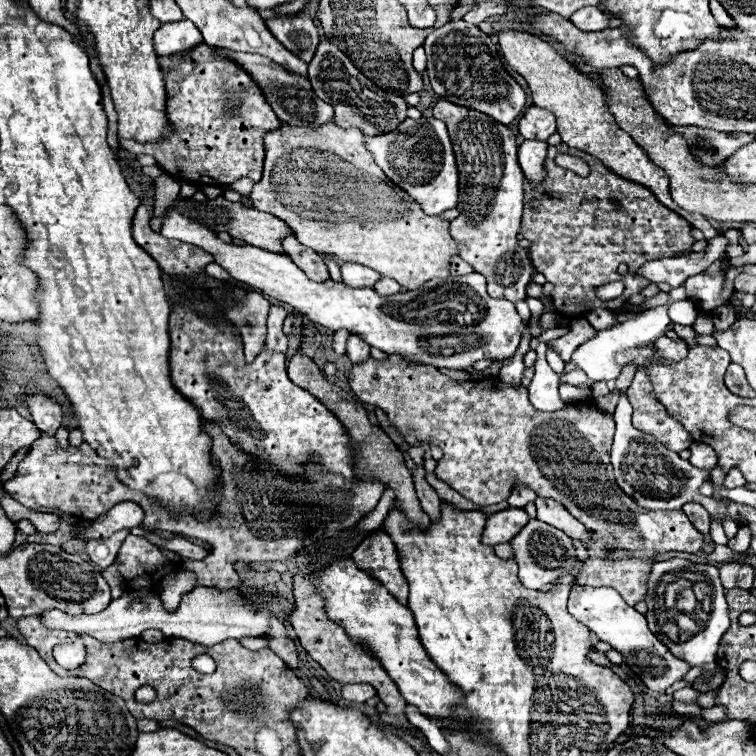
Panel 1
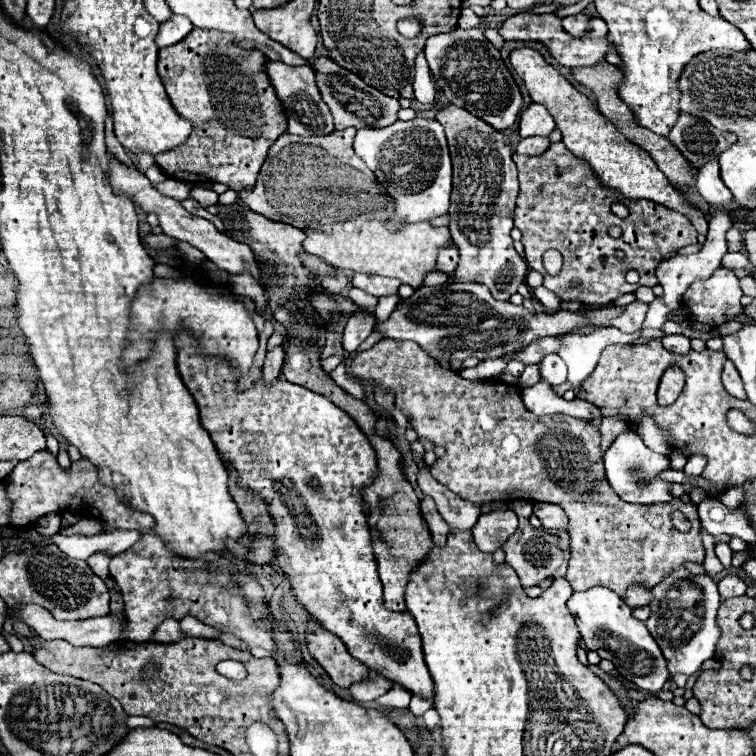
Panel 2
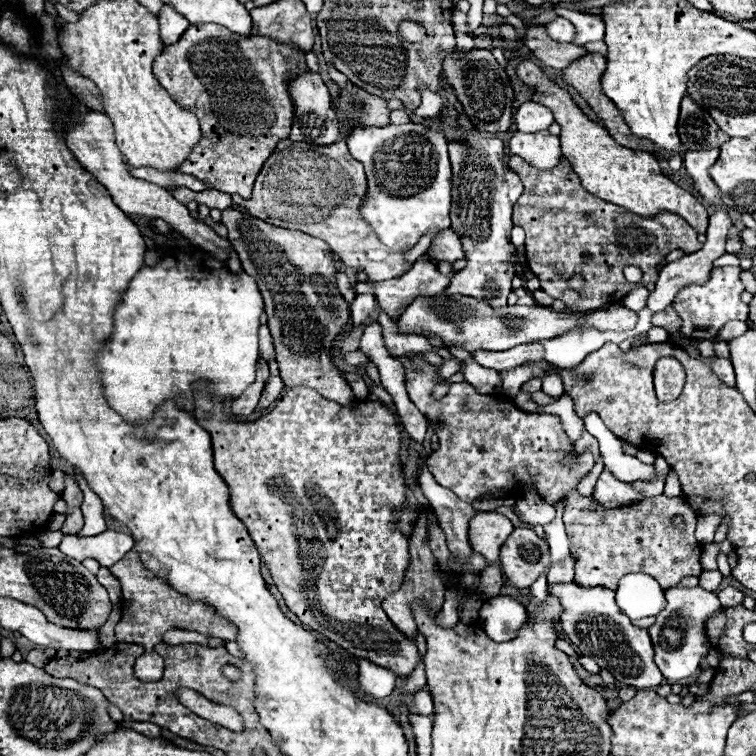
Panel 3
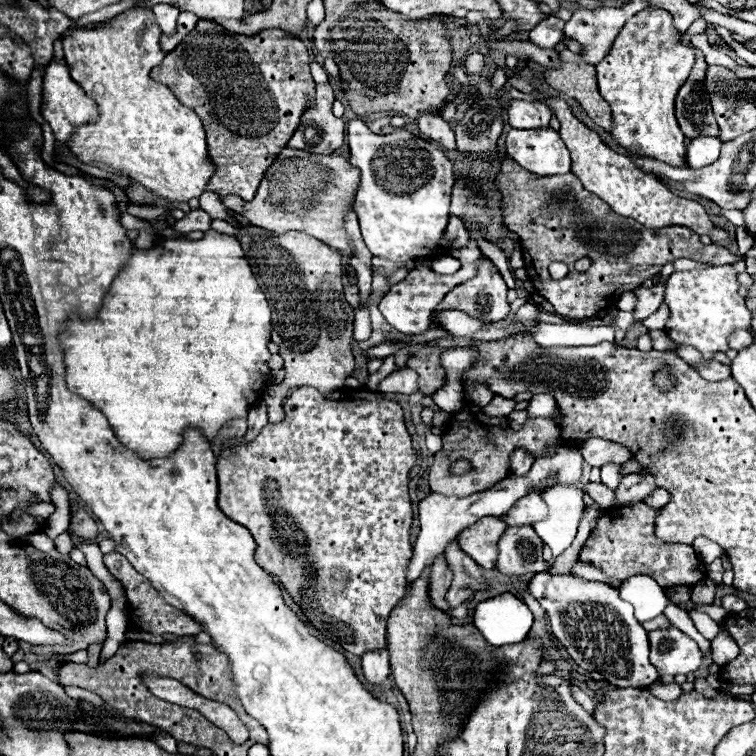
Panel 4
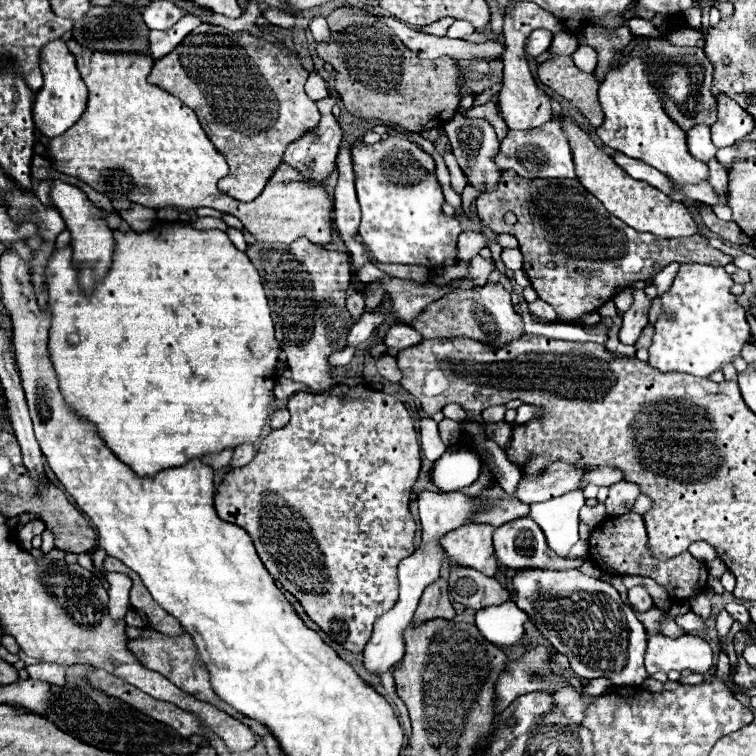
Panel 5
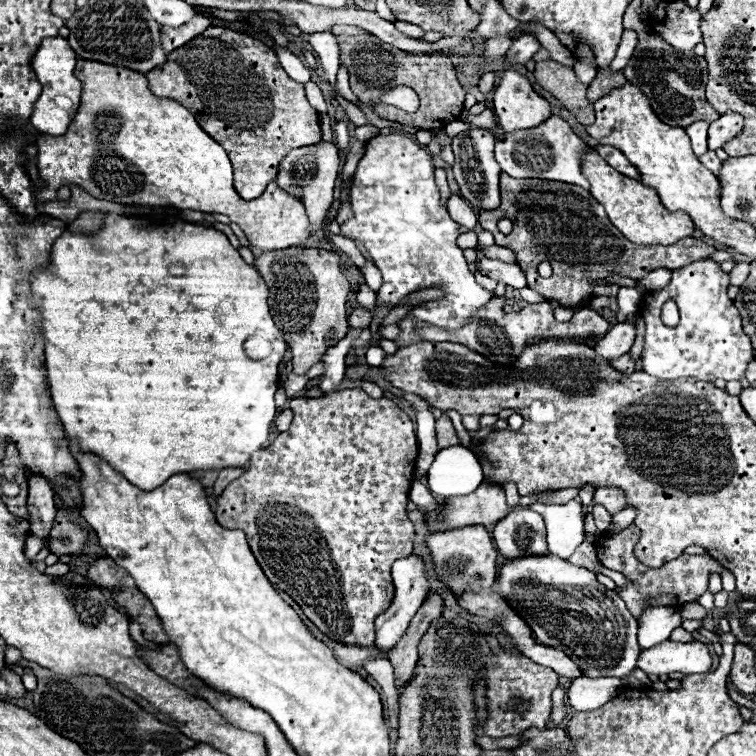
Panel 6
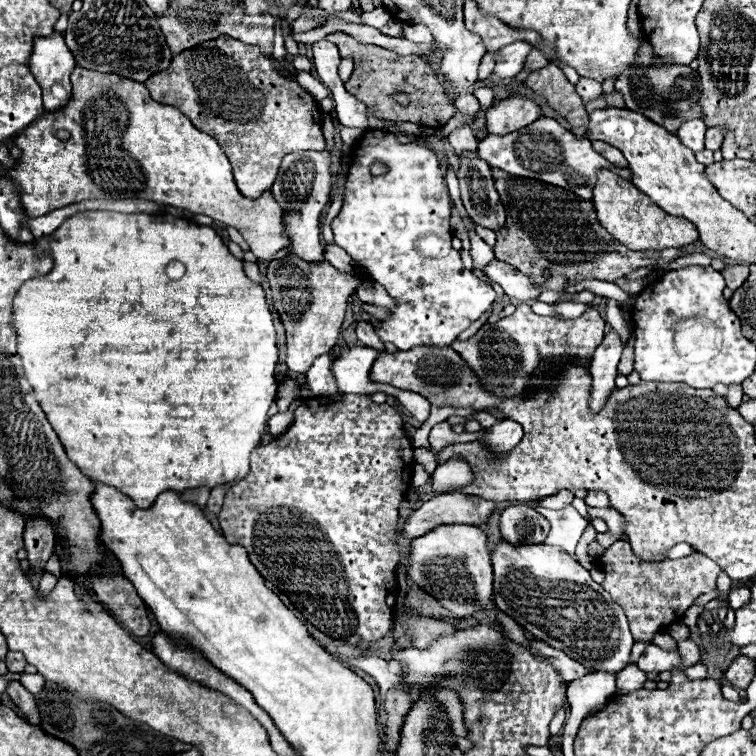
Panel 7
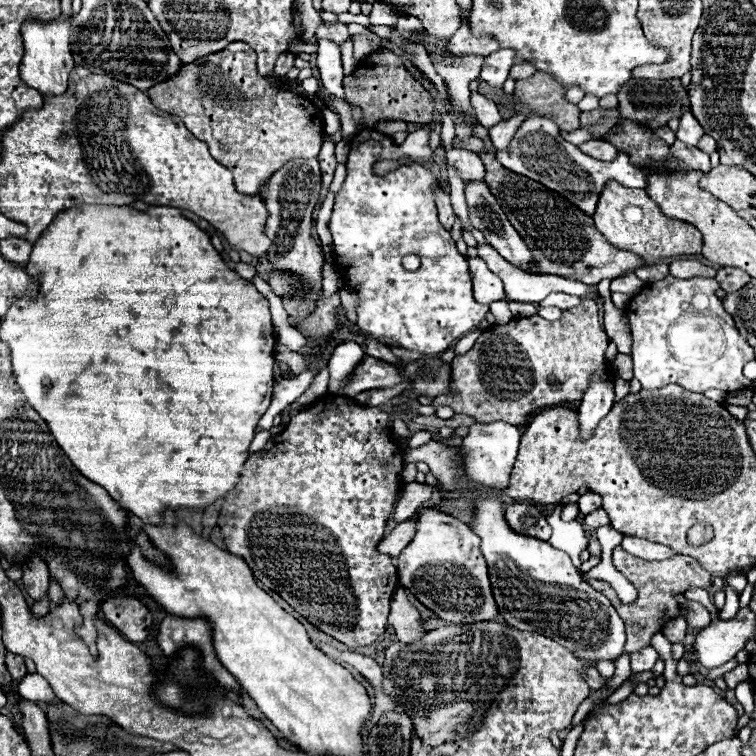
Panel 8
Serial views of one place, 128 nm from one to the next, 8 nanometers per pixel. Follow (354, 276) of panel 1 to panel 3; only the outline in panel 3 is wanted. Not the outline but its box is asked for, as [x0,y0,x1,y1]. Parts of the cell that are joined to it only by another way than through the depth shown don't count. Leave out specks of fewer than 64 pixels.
[356,258,452,314]

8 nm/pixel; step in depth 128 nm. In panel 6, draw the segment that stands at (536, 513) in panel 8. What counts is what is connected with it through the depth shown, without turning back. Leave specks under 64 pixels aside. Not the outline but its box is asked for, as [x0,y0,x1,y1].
[492,482,550,560]

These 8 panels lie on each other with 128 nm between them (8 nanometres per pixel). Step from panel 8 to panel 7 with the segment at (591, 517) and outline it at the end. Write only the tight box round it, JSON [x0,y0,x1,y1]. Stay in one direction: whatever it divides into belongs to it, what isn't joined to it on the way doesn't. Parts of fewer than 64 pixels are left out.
[588,508,624,548]

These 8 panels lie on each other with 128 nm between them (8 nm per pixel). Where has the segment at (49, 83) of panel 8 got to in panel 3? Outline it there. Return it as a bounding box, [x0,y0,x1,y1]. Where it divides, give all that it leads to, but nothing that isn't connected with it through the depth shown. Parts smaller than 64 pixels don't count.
[66,110,232,262]

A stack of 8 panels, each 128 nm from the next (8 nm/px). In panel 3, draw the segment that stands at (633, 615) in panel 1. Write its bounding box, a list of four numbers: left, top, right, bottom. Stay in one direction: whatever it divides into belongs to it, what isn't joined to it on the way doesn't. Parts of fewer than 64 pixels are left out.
[548,582,662,690]

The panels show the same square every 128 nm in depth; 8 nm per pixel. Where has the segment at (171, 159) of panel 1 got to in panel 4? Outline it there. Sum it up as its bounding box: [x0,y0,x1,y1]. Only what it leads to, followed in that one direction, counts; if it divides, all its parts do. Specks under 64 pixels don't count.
[150,20,314,202]

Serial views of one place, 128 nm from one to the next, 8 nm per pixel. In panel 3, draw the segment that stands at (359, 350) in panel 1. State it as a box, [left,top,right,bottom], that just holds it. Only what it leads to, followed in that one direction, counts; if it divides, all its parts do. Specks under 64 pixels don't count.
[350,294,374,328]

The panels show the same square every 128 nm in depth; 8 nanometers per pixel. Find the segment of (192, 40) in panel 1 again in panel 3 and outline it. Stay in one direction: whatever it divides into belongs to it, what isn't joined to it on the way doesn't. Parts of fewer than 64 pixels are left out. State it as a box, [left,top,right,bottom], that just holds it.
[158,4,190,46]

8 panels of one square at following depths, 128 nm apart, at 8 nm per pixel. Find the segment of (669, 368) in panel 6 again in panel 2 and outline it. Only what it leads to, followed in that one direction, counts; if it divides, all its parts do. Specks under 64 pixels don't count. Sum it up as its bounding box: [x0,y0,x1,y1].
[682,268,744,326]

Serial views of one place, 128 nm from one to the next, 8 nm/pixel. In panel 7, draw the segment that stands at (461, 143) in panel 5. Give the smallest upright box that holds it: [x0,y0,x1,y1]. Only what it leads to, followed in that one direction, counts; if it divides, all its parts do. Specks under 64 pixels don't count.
[458,150,506,230]

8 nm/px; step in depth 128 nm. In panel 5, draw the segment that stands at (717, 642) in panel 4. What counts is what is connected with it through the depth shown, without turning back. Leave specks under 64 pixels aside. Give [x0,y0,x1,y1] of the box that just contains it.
[716,610,734,652]

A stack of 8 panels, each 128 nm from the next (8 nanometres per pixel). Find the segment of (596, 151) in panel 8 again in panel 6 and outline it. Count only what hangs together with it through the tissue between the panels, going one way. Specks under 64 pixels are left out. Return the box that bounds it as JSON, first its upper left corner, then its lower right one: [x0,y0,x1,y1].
[596,144,642,180]

